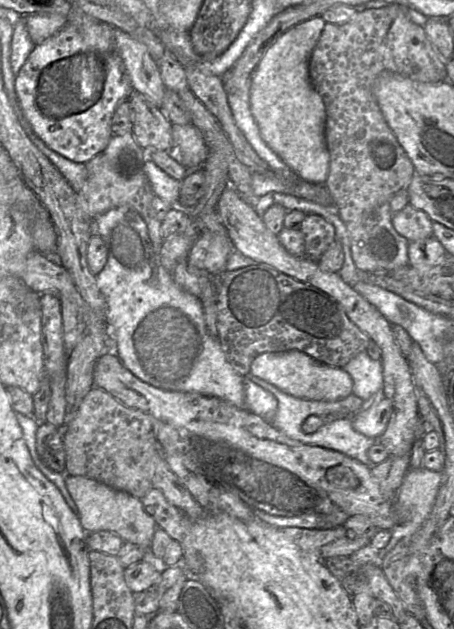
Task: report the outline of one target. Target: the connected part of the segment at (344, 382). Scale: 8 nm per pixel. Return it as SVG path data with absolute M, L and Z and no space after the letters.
M298 350L261 353L253 359L249 374L265 380L286 394L306 400L332 402L352 394L352 379L342 368L320 363Z

